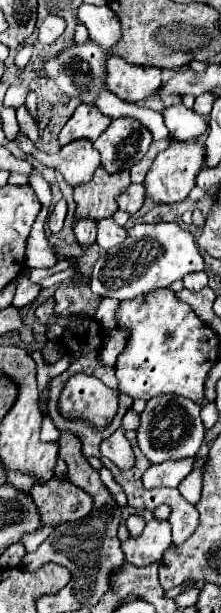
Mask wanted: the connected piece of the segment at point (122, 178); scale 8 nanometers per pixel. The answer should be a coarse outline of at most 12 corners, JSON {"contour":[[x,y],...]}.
{"contour":[[128,172],[94,178],[74,188],[76,214],[96,220],[118,210],[116,196],[130,184]]}

